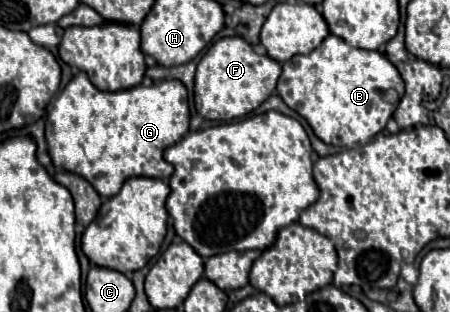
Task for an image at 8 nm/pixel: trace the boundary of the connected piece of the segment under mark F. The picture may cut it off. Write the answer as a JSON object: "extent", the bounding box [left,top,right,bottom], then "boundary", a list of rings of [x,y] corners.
{"extent":[195,36,281,122],"boundary":[[[239,36],[221,38],[205,52],[195,72],[195,110],[207,120],[229,122],[247,116],[263,104],[273,92],[281,76],[281,64],[269,56],[253,52],[251,44]]]}

